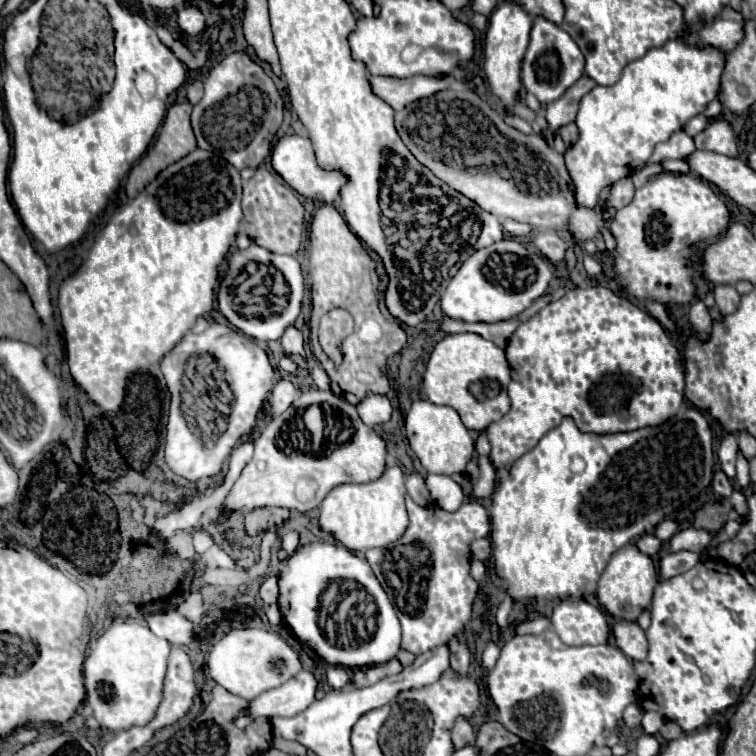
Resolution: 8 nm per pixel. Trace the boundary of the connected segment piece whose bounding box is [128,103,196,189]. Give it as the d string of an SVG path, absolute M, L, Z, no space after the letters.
M178 103L178 105L172 105L168 109L154 145L148 149L144 159L138 165L134 165L134 169L130 171L128 189L144 189L162 169L180 161L180 157L186 157L188 153L192 153L192 149L196 149L196 139L194 139L192 127L190 127L190 111L192 111L190 103Z

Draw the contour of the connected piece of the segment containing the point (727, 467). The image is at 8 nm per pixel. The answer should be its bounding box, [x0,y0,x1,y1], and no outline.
[718,435,738,481]

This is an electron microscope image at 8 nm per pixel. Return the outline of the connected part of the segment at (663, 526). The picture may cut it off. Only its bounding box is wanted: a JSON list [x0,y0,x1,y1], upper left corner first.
[656,519,678,541]

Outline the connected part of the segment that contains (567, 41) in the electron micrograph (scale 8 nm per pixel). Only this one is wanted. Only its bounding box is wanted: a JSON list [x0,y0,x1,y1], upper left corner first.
[520,17,584,103]

